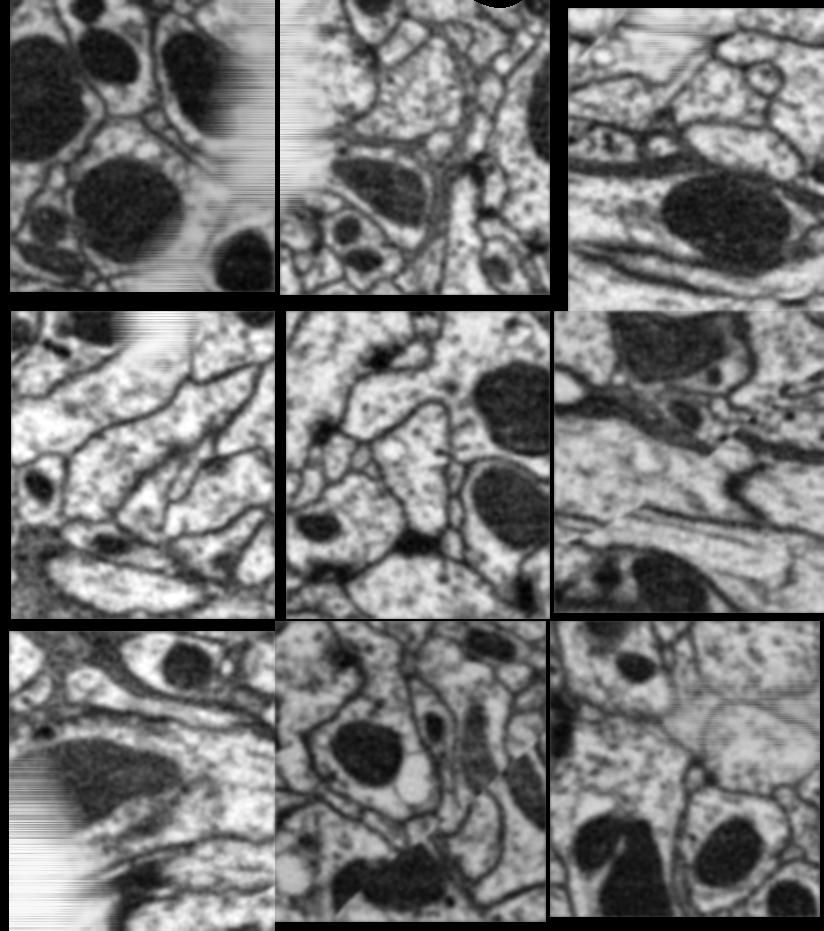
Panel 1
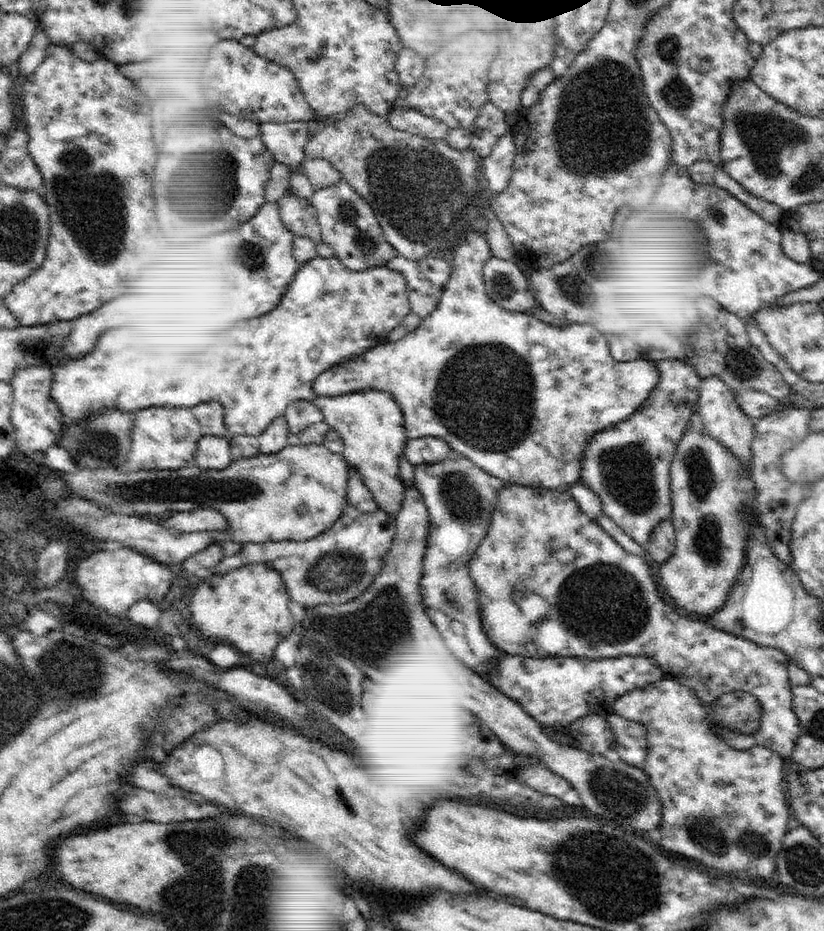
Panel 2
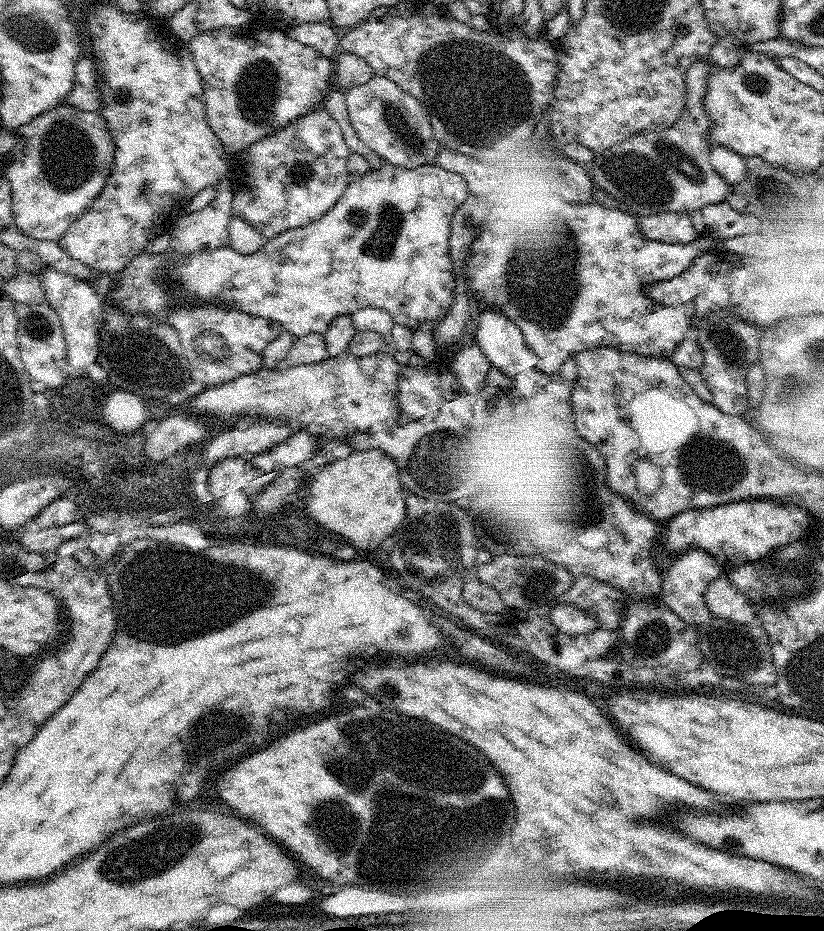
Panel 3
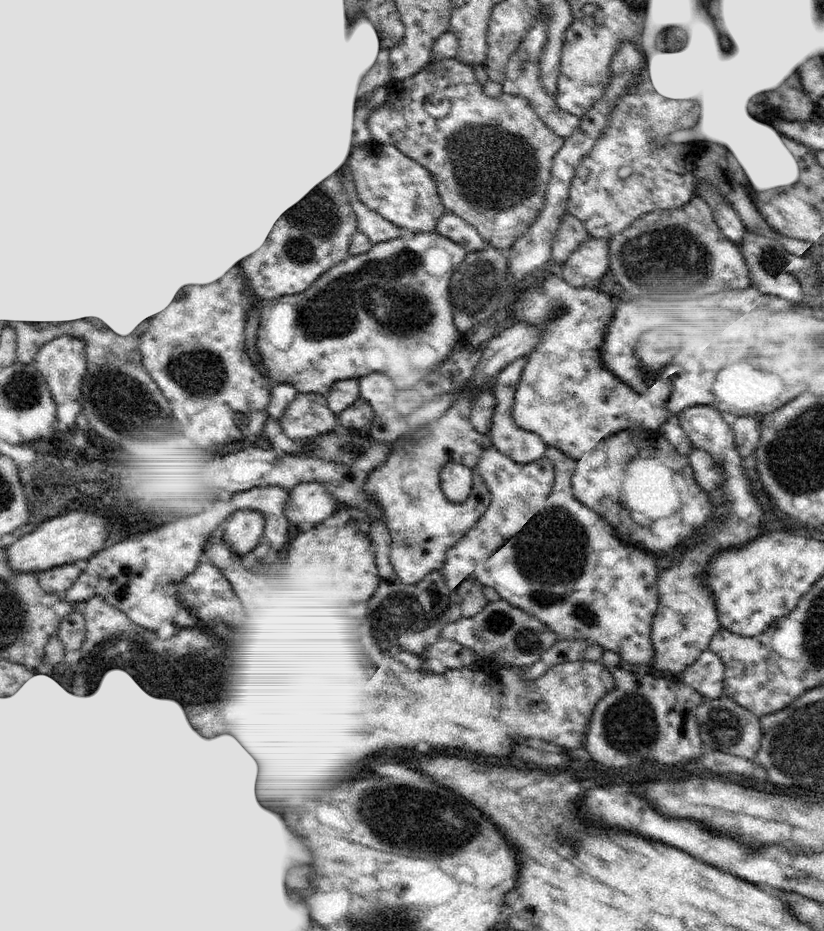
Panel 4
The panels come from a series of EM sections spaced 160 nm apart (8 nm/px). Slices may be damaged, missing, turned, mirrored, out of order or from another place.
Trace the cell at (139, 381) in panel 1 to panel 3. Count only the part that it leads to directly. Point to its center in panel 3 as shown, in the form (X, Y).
(27, 288)

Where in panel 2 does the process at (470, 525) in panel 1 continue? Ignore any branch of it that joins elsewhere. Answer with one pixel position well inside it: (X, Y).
(460, 498)

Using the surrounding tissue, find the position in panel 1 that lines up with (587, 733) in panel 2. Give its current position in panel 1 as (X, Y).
(698, 90)

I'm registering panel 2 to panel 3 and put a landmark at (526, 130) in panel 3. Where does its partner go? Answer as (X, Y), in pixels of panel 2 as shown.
(481, 241)

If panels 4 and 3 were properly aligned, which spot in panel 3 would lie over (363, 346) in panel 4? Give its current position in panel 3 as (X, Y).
(363, 273)

